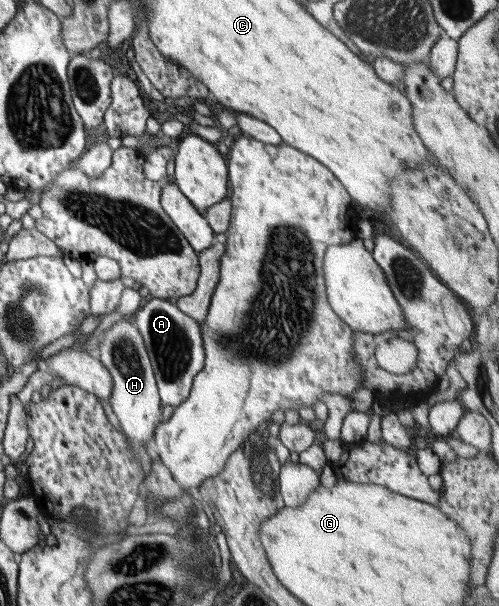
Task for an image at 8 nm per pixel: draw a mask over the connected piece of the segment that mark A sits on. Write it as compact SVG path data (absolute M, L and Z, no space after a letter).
M154 297L134 313L131 320L143 337L156 378L161 402L167 408L178 407L191 392L194 378L202 371L205 349L201 326L173 301Z

